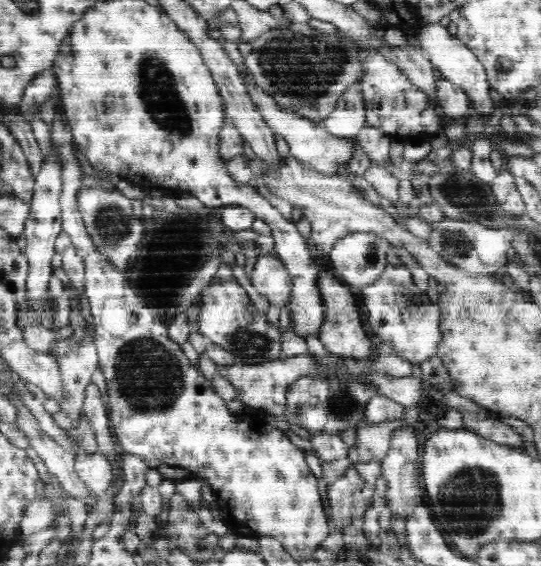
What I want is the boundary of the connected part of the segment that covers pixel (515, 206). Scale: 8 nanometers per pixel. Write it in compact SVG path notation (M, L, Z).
M506 165L500 170L491 185L492 194L503 206L503 216L520 218L525 214L525 204L515 185L515 177Z

